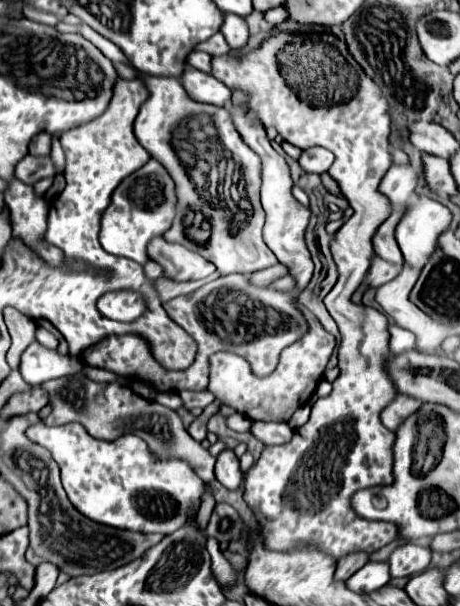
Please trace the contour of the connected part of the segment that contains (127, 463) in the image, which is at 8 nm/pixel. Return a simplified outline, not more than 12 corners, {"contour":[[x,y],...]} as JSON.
{"contour":[[81,424],[26,431],[89,520],[173,534],[205,482],[125,434]]}

